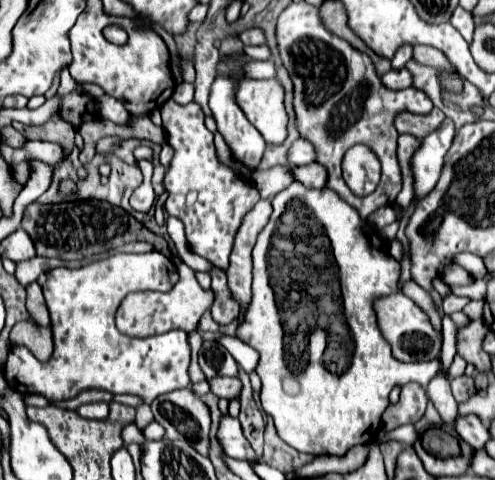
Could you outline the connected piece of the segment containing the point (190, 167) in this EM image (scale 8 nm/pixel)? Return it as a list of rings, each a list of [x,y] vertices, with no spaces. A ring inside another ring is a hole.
[[[170,99],[160,107],[160,113],[168,143],[174,149],[172,163],[164,177],[164,189],[168,191],[164,211],[184,223],[186,241],[192,253],[208,259],[210,263],[226,271],[236,229],[244,219],[244,213],[248,213],[252,205],[256,205],[260,195],[254,185],[240,181],[232,173],[232,169],[218,161],[212,141],[214,135],[206,129],[204,113],[198,103],[192,101],[188,105],[178,105]]]

